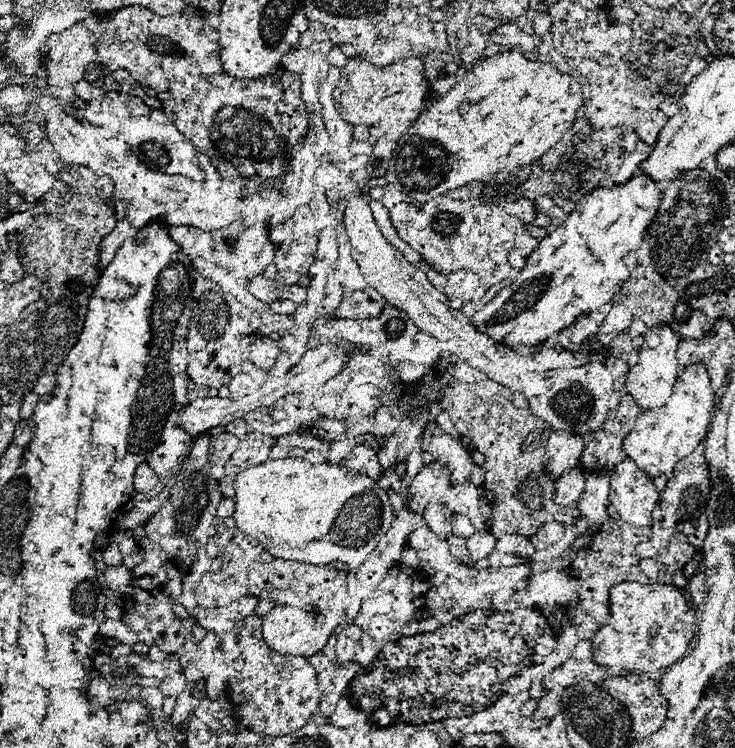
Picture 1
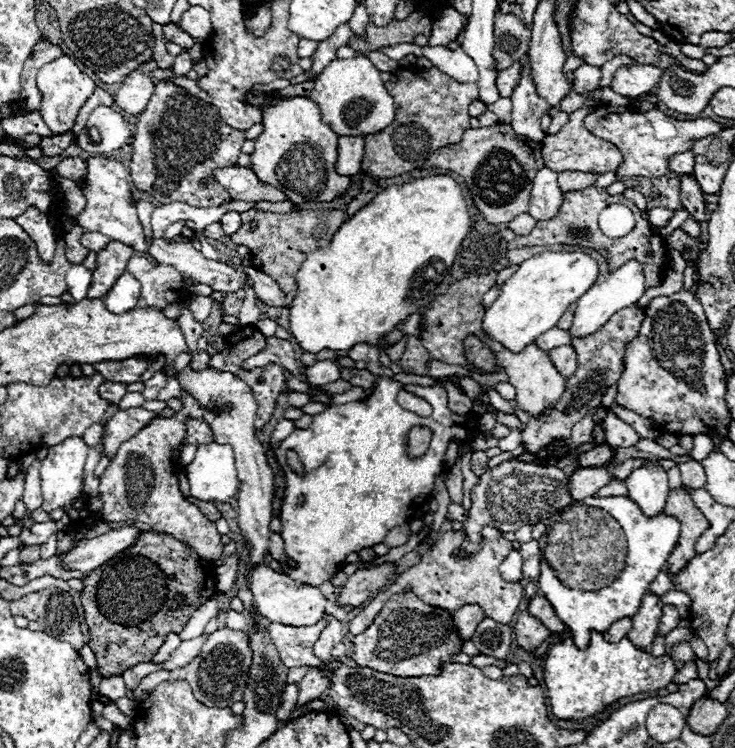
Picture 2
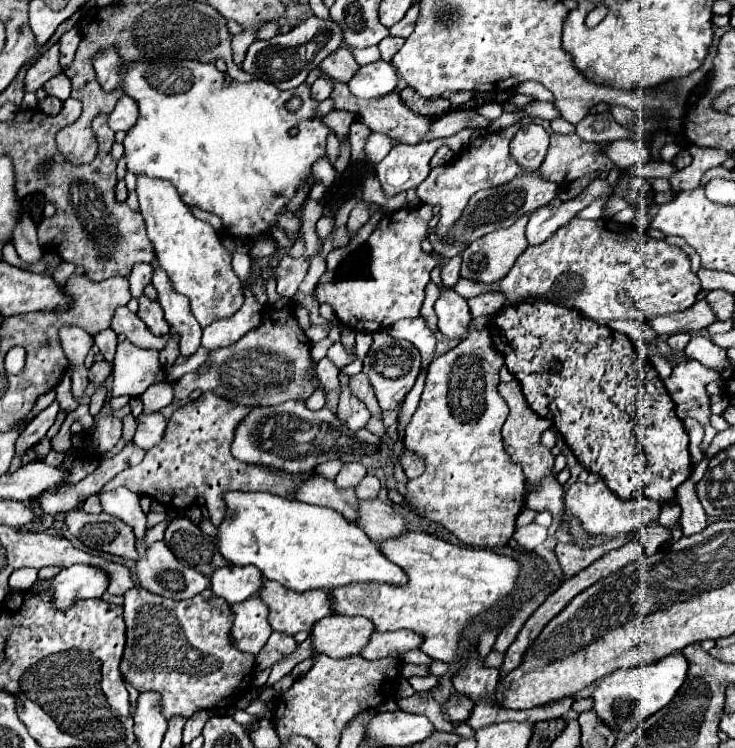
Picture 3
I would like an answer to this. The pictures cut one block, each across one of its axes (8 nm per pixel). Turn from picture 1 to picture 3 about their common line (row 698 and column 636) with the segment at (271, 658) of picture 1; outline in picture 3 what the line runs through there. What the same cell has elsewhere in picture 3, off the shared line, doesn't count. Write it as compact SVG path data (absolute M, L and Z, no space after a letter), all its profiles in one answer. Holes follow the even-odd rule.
M574 218L542 246L526 248L500 282L484 286L460 278L454 290L464 298L500 290L506 294L508 304L518 304L536 296L554 304L574 306L580 314L596 322L664 316L688 310L696 302L700 280L692 274L690 260L678 246L654 240L646 232L638 232L634 226L630 234L624 234L612 220L600 222L602 220L592 222Z

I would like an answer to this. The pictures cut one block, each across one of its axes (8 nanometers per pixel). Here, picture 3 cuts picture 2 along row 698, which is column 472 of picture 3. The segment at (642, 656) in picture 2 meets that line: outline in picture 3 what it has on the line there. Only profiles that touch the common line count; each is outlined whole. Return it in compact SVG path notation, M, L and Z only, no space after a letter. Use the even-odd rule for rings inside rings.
M404 532L400 538L388 538L388 542L380 542L380 552L400 568L404 568L408 582L404 586L388 586L382 582L366 582L366 584L352 584L352 586L340 586L332 590L332 602L336 602L336 614L346 616L364 616L370 618L374 628L378 632L394 632L394 630L412 630L422 636L420 650L428 654L430 658L442 660L442 662L454 662L456 660L456 644L460 638L460 630L482 614L486 608L500 602L510 590L514 588L514 582L518 578L518 562L500 556L492 550L474 550L464 546L454 546L450 542L444 542L432 534L424 532Z

